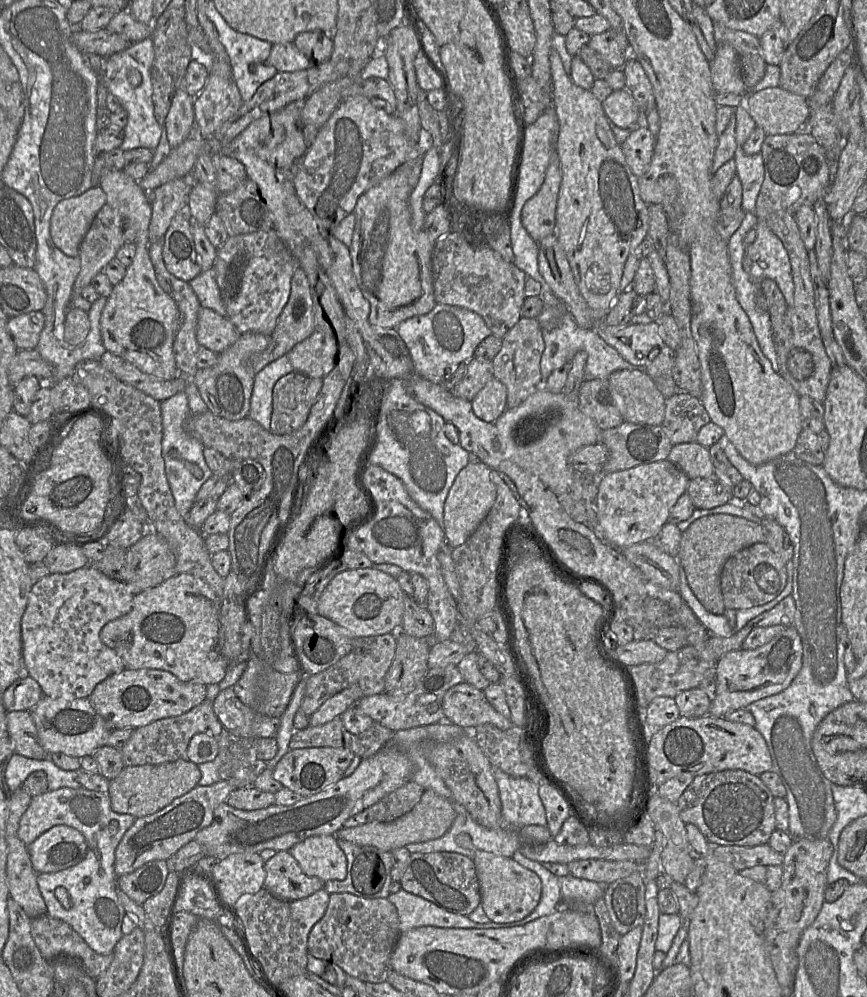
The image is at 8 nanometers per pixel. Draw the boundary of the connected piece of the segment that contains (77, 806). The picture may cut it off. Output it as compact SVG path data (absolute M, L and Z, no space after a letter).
M14 752L4 769L4 779L11 794L21 788L26 778L35 771L45 772L47 791L31 797L19 822L19 839L28 846L53 826L67 825L81 832L88 845L84 859L78 864L58 872L37 874L37 884L47 907L46 914L68 923L96 953L111 954L123 936L121 926L126 913L116 892L115 852L136 817L114 812L108 792L83 788L77 779L78 771L63 770L49 757L31 759Z

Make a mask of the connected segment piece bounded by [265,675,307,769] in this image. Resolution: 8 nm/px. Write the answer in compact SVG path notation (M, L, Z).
M306 675L301 676L285 711L280 716L280 727L276 735L278 751L273 759L265 761L266 767L274 769L280 759L290 750L289 743L293 733L296 731L293 720L295 714L300 709L301 702L304 698L306 691L306 678Z

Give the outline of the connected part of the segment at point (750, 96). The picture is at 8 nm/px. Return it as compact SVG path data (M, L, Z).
M780 86L747 93L744 100L754 122L766 135L801 131L809 117L807 98Z

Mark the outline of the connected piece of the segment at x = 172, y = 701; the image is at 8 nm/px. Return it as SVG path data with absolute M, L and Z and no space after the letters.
M124 669L100 682L89 696L89 700L109 729L136 729L156 720L188 712L206 699L206 685L181 681L165 670Z

